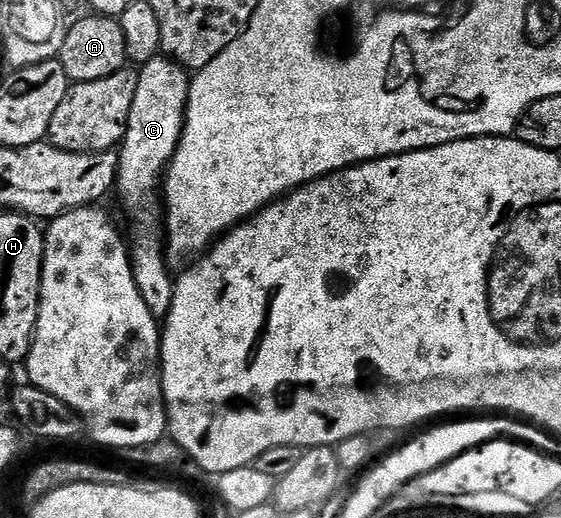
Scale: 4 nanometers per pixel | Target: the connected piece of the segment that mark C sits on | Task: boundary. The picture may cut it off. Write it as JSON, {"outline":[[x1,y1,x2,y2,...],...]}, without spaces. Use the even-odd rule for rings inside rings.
{"outline":[[161,54,155,56,150,62,139,65,136,72,136,89,134,102,130,102,130,118,124,131,124,139,118,145,118,170,114,185,115,195,120,195,120,204,128,215,132,225,126,228,128,243,128,259,132,262,134,282,138,286,138,294,142,294,142,302,150,306,150,314,157,318,168,315,170,302,173,298,173,277,168,277,169,259,166,257,166,232,162,227,162,192,161,184,168,171,168,165,176,152,180,135,184,129,184,115,188,109,189,73,182,65]]}

